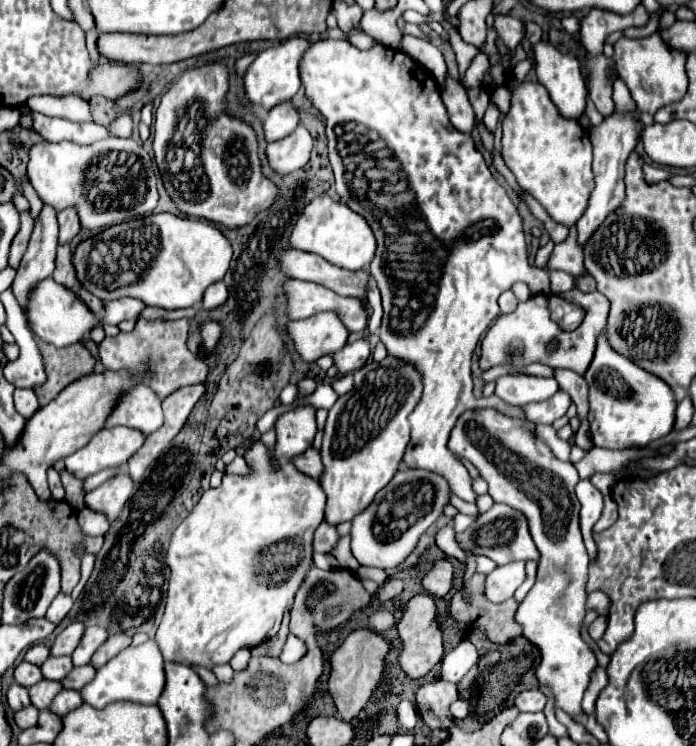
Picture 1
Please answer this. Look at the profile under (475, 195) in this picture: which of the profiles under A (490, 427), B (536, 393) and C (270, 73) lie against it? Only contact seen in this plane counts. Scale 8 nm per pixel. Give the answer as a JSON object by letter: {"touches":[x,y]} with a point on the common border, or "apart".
{"A":{"touches":[474,410]},"B":{"touches":[505,402]},"C":{"touches":[300,62]}}

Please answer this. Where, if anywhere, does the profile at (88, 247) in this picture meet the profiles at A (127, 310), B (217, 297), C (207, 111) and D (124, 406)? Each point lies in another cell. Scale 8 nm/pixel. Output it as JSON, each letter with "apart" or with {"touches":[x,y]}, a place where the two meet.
{"A":{"touches":[126,296]},"B":{"touches":[206,288]},"C":{"touches":[201,219]},"D":"apart"}

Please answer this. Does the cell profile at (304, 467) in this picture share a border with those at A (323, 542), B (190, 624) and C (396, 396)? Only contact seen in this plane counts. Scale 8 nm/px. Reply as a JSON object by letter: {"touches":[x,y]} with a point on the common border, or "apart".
{"A":"apart","B":{"touches":[297,468]},"C":{"touches":[321,463]}}

